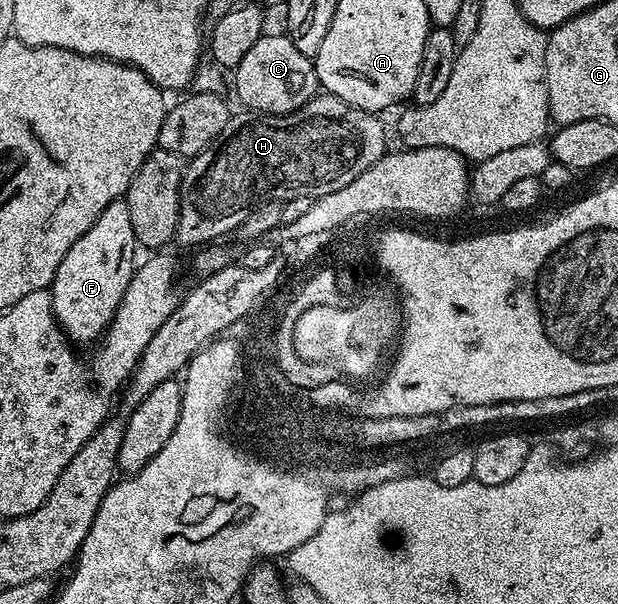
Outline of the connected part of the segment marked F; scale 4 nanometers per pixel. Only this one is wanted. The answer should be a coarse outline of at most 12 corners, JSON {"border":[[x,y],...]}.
{"border":[[124,199],[58,263],[56,322],[103,338],[138,264]]}

